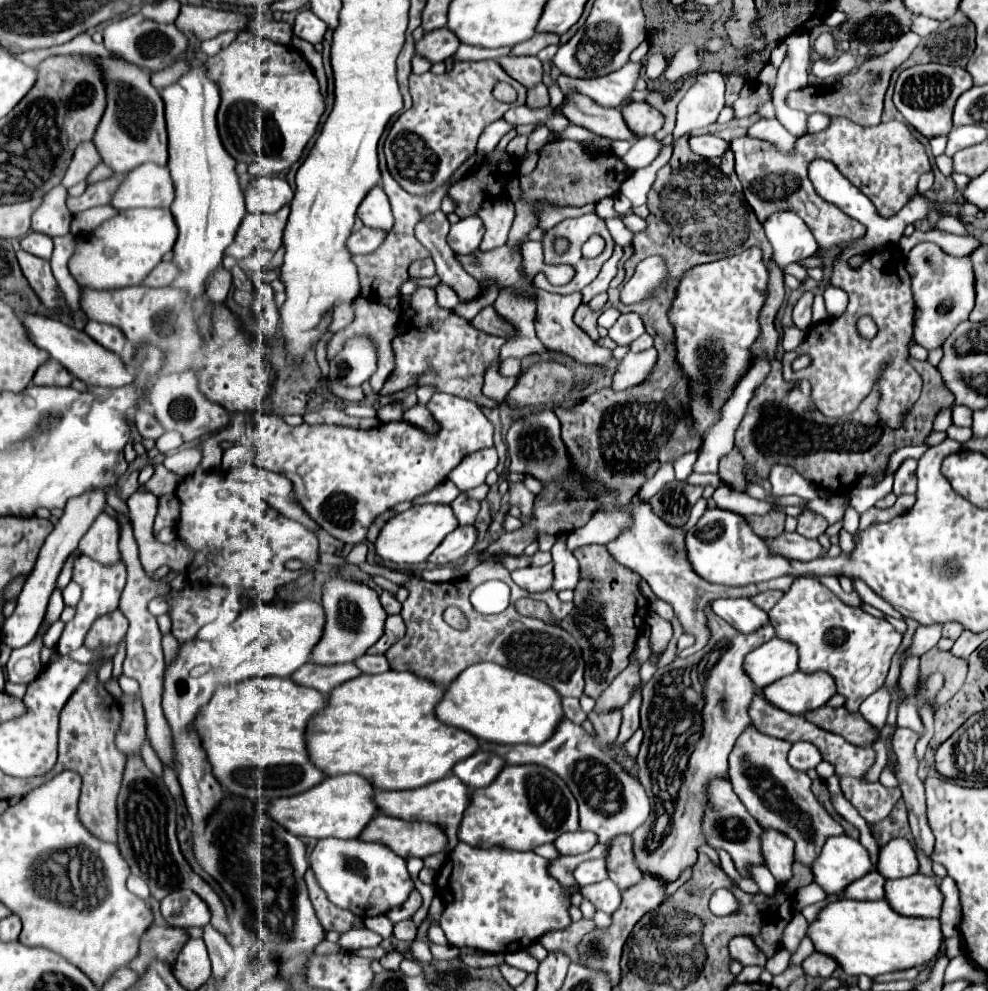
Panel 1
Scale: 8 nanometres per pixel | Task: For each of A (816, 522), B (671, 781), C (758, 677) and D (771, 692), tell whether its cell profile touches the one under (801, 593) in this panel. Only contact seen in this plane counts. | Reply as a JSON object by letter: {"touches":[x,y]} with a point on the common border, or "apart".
{"A":"apart","B":{"touches":[773,628]},"C":{"touches":[794,644]},"D":{"touches":[825,671]}}

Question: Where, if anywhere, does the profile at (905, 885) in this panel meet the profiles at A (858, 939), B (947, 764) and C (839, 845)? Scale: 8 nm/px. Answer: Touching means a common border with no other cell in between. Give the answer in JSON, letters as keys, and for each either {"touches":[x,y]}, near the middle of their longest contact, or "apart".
{"A":{"touches":[908,915]},"B":"apart","C":"apart"}

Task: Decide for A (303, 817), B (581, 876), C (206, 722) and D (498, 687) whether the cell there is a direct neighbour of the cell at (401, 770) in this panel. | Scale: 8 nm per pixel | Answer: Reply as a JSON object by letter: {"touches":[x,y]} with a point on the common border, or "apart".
{"A":{"touches":[355,773]},"B":"apart","C":{"touches":[307,736]},"D":{"touches":[453,725]}}

